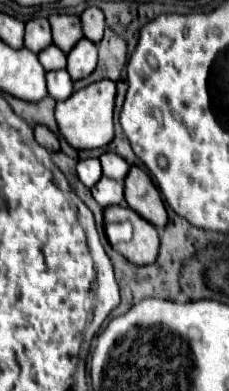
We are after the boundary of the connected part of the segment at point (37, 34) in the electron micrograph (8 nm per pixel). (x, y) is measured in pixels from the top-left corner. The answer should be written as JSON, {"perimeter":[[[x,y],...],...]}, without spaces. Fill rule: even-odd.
{"perimeter":[[[37,17],[31,19],[25,27],[25,47],[33,53],[43,51],[45,47],[49,47],[51,41],[51,29],[49,29],[49,21],[45,17]]]}

